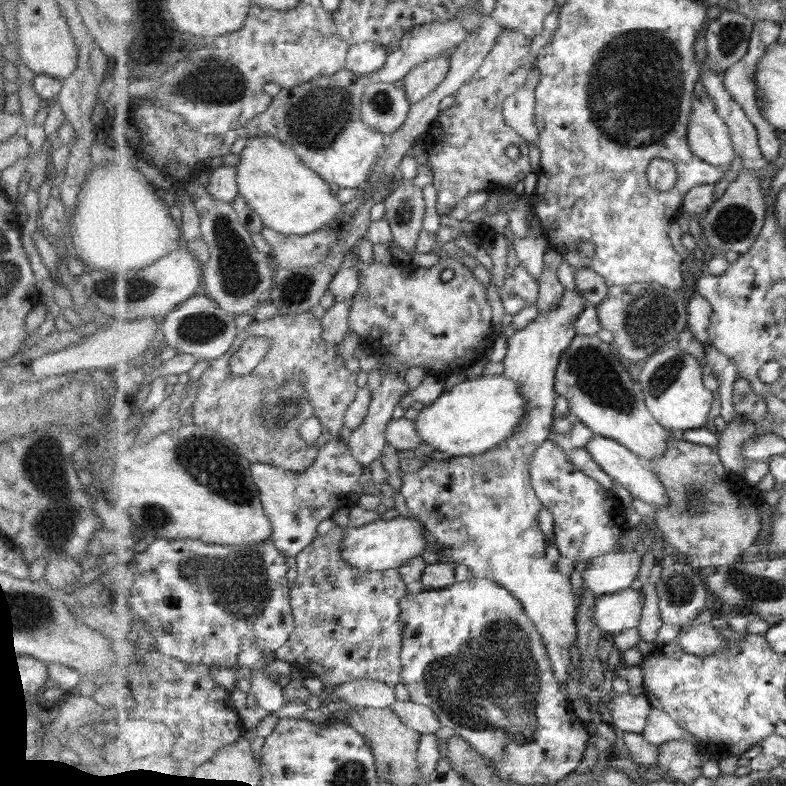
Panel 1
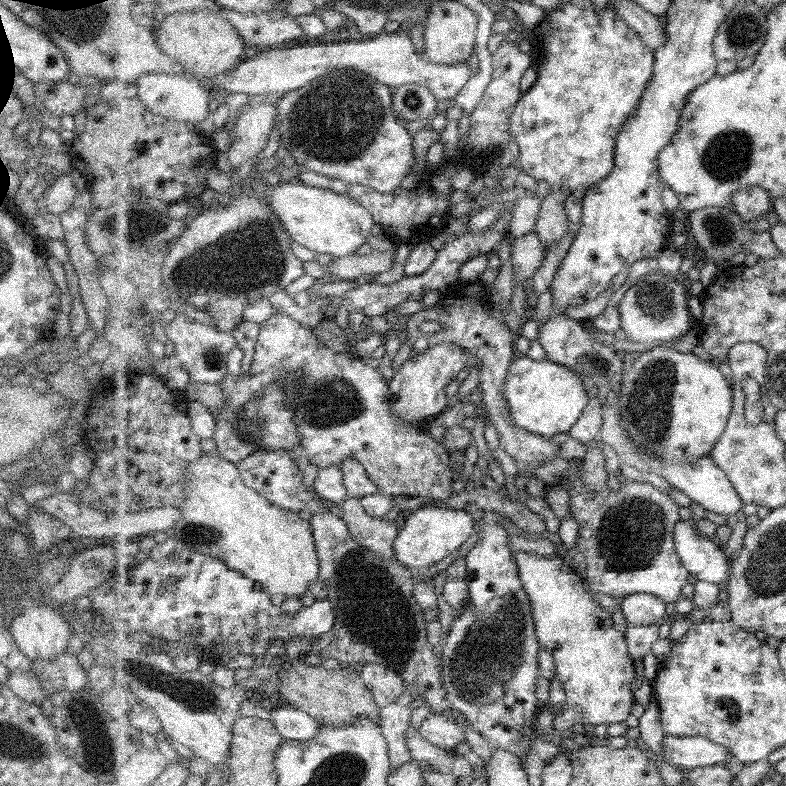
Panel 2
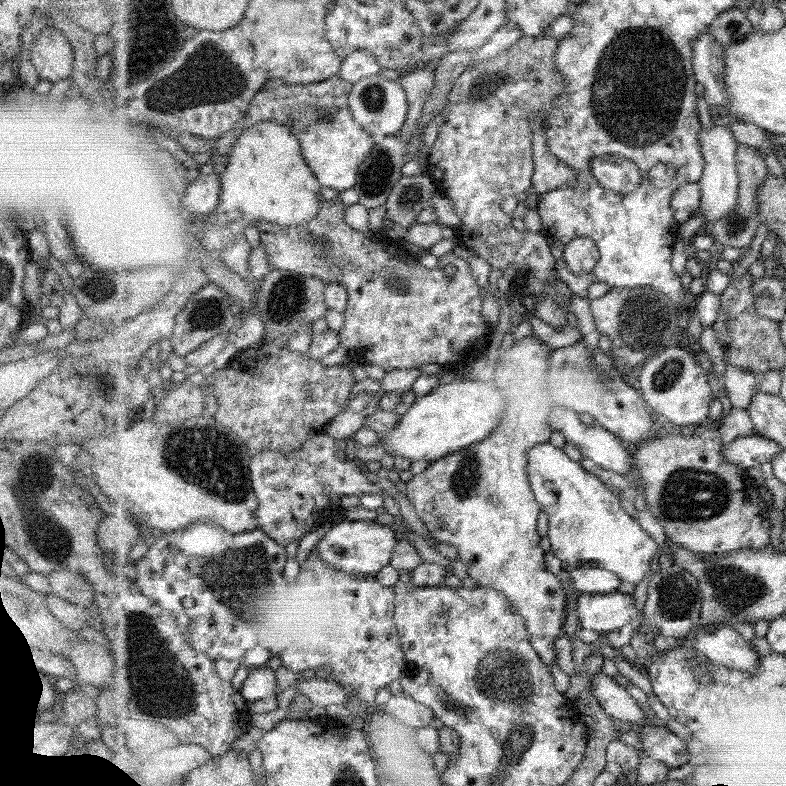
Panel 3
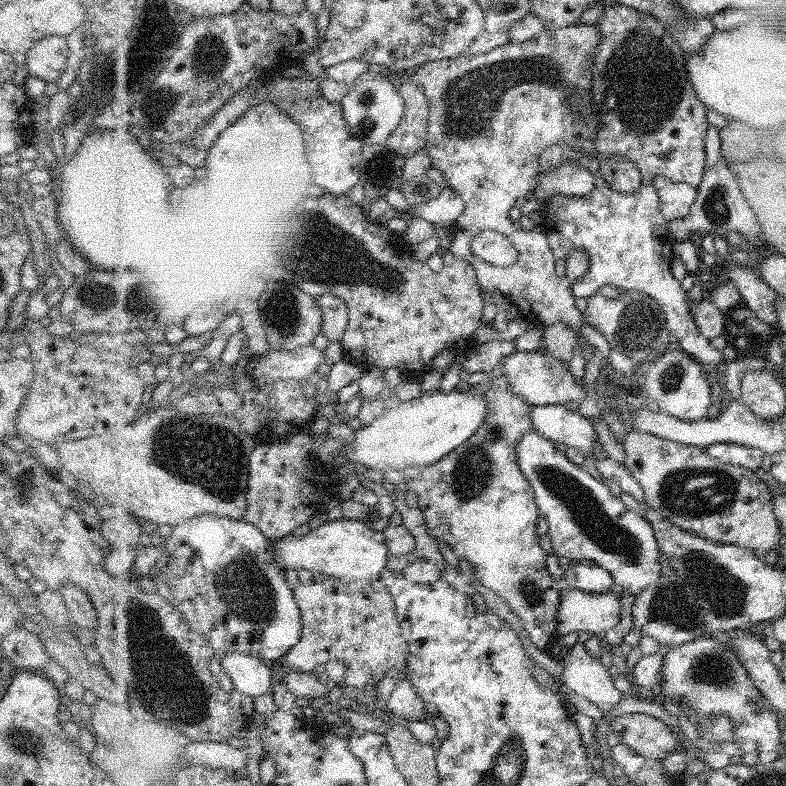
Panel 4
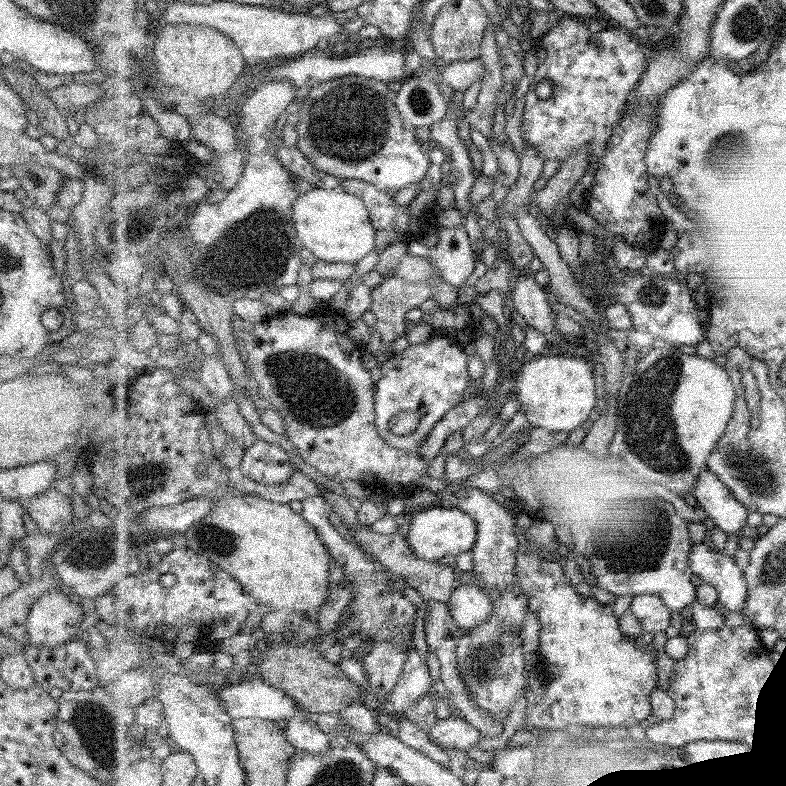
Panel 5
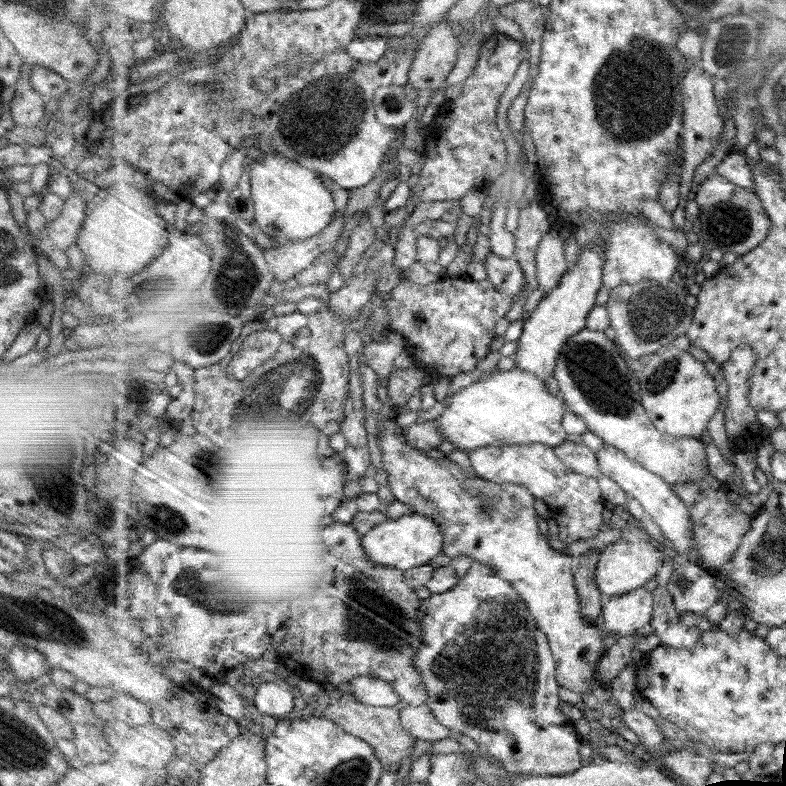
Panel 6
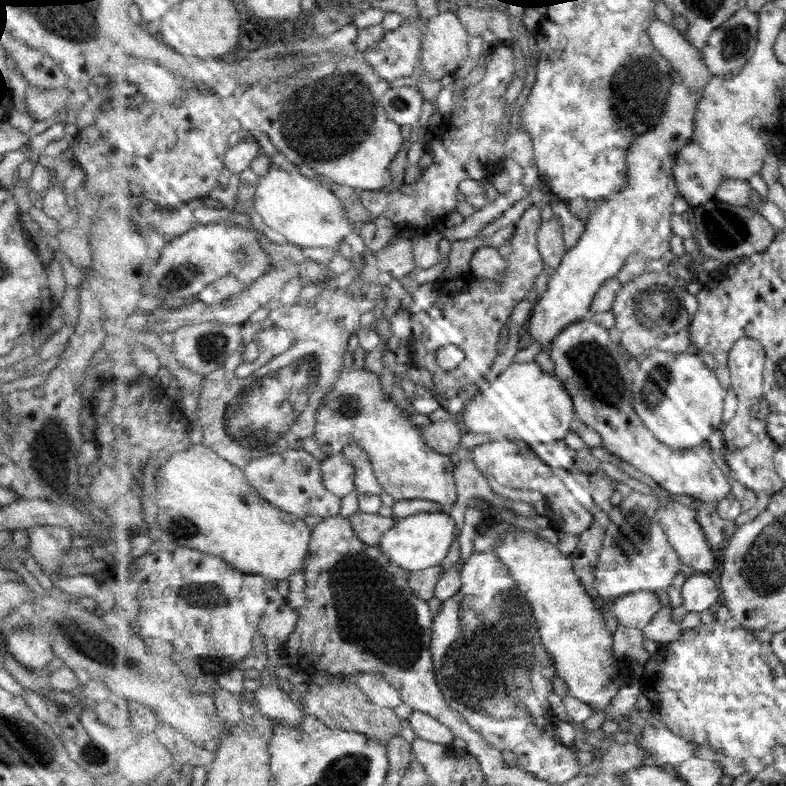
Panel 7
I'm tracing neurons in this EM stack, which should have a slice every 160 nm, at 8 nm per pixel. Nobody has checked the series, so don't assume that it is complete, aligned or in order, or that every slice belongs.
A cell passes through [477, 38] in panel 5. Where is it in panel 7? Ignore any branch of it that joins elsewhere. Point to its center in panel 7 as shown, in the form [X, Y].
[446, 42]

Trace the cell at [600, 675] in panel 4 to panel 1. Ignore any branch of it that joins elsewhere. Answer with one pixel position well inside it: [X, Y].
[630, 713]

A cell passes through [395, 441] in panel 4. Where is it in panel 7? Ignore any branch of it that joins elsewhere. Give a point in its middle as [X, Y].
[524, 404]

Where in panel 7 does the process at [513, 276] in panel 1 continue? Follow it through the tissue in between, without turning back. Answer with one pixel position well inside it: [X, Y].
[486, 263]

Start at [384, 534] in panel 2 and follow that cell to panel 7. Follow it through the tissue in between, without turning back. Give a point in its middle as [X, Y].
[370, 529]

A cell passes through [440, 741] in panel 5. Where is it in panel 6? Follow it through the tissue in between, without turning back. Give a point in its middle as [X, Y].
[421, 721]

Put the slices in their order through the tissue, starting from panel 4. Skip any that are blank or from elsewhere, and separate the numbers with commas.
4, 3, 1, 6, 7, 2, 5

